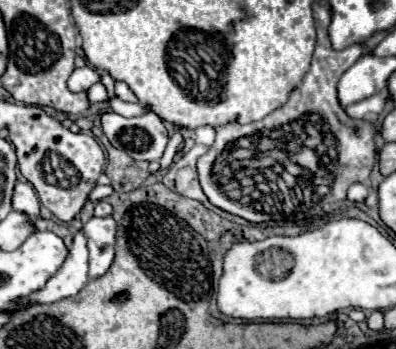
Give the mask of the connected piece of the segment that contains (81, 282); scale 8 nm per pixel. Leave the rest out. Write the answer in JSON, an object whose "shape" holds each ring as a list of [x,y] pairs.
{"shape":[[[83,230],[73,234],[67,258],[63,266],[47,280],[47,284],[33,292],[27,298],[21,298],[17,304],[27,306],[27,304],[51,304],[69,296],[75,296],[79,290],[85,288],[89,282],[87,278],[87,236]]]}

